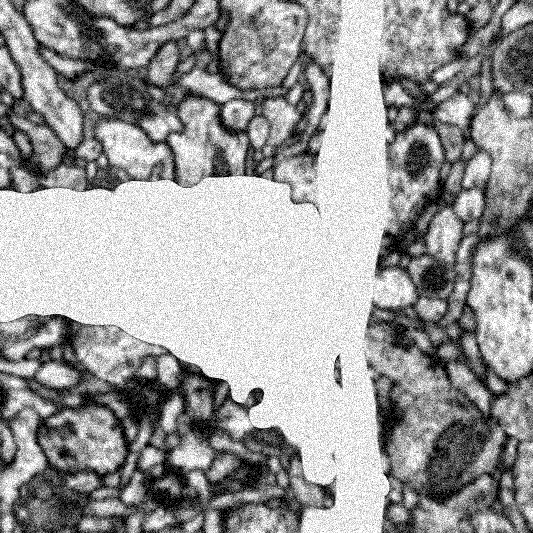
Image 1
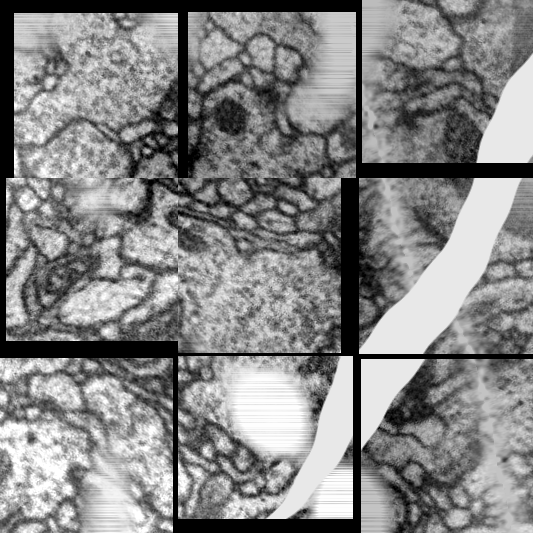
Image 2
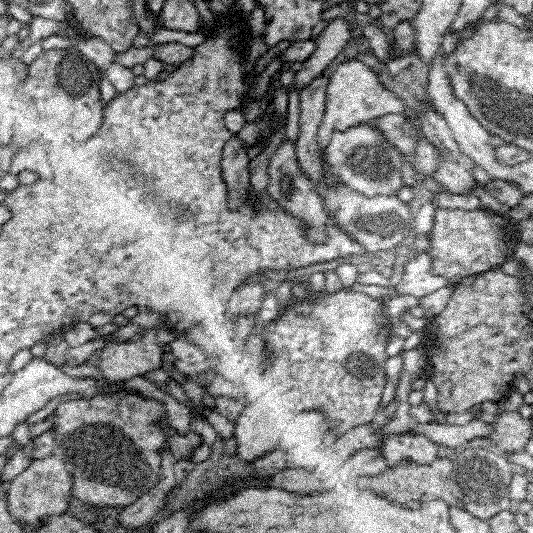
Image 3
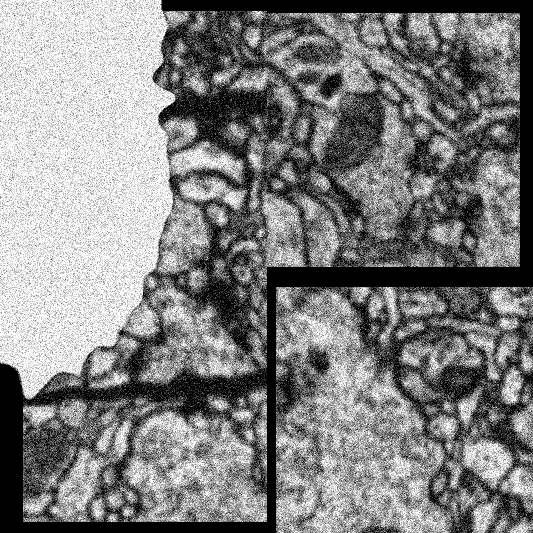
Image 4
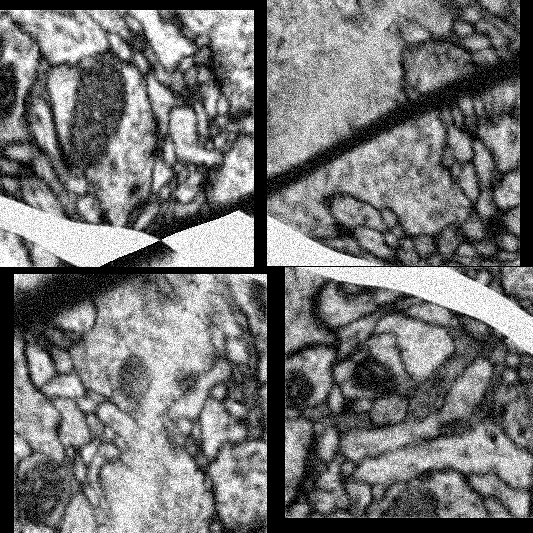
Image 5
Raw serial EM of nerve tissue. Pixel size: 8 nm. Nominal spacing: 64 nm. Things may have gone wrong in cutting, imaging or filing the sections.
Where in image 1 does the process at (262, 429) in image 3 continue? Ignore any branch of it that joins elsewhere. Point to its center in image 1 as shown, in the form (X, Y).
(387, 286)

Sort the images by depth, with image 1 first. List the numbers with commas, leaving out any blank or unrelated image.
1, 2, 4, 5, 3

